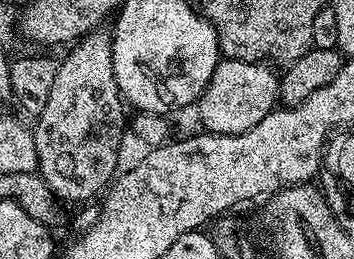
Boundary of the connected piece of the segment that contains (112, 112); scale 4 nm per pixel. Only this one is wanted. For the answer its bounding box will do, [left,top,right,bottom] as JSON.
[32,26,128,202]

